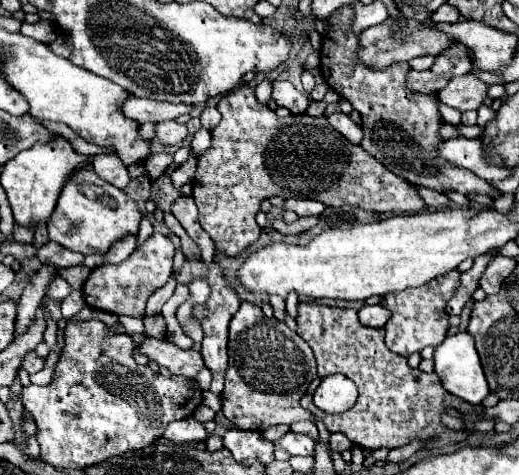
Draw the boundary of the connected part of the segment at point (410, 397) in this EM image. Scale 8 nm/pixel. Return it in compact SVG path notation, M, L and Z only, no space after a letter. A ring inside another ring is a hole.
M300 302L296 322L296 334L300 334L308 342L318 364L318 378L302 396L300 406L320 418L326 424L328 432L344 434L362 450L392 450L412 440L420 440L420 448L424 450L442 448L450 442L458 442L458 432L450 432L442 422L442 414L448 408L458 410L464 420L468 420L470 416L470 422L478 422L484 414L484 408L480 404L472 406L446 392L434 372L424 374L418 368L410 368L404 356L388 352L384 344L384 328L362 326L354 308L330 308ZM330 374L344 374L358 388L358 400L348 412L326 414L312 402L312 394L318 388L320 380Z

